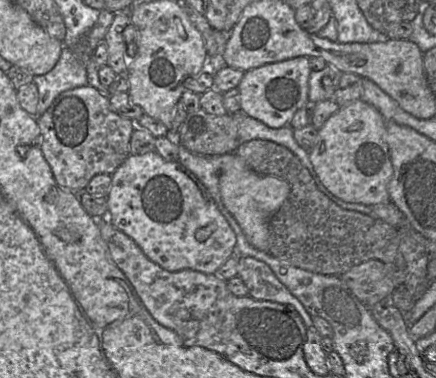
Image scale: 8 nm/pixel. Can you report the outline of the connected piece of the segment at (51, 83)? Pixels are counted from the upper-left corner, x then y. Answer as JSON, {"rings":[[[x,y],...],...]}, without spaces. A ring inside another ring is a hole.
{"rings":[[[63,46],[55,66],[43,75],[35,75],[38,87],[37,115],[44,113],[62,92],[88,85],[86,65],[79,63],[70,49]]]}

